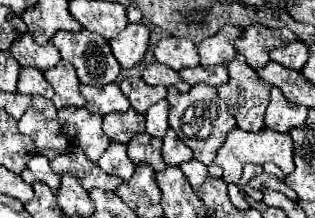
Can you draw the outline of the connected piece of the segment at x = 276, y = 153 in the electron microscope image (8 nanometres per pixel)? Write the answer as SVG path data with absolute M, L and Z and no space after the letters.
M234 127L228 133L224 145L216 151L216 157L214 157L214 163L218 167L222 167L222 171L224 171L224 179L228 183L236 183L236 185L239 184L244 165L248 165L248 163L264 165L268 161L276 163L284 173L290 173L294 169L294 161L292 161L292 137L288 133L272 133L272 129L260 129L256 133L248 133L244 129Z

